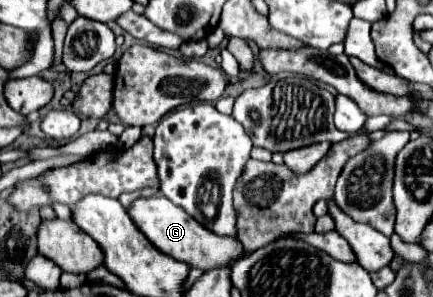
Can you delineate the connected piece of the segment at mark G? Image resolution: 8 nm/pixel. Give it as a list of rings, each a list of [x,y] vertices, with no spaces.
[[[162,195],[150,197],[150,199],[138,199],[128,209],[128,215],[136,223],[138,229],[160,249],[162,253],[174,257],[176,261],[184,261],[190,267],[196,267],[200,271],[208,271],[212,267],[224,267],[238,257],[242,257],[242,243],[236,237],[216,235],[208,231],[204,225],[200,225],[194,217],[190,217],[184,209],[176,207],[172,201],[168,201]]]

